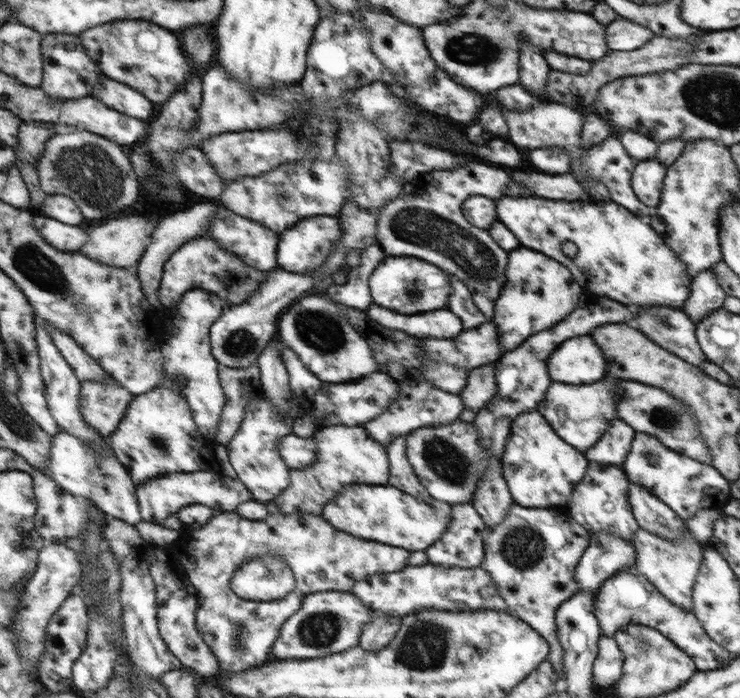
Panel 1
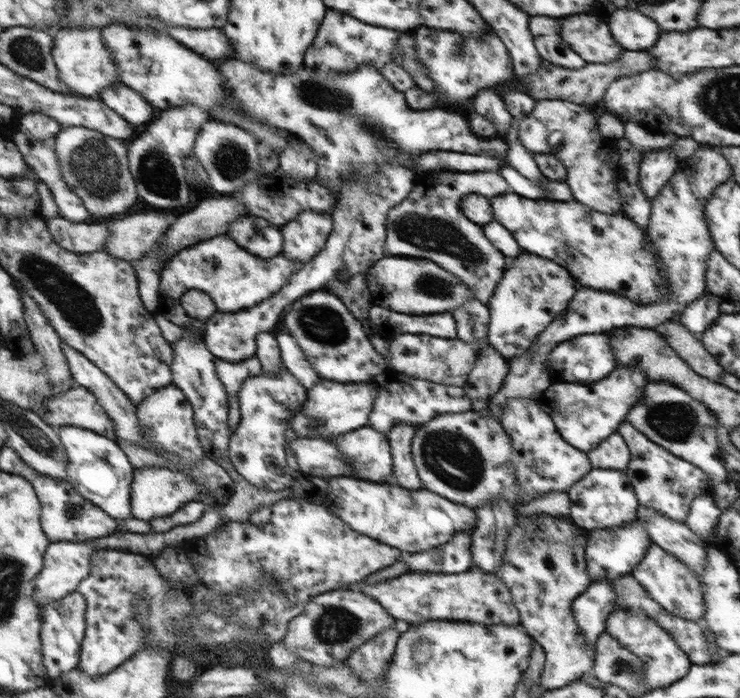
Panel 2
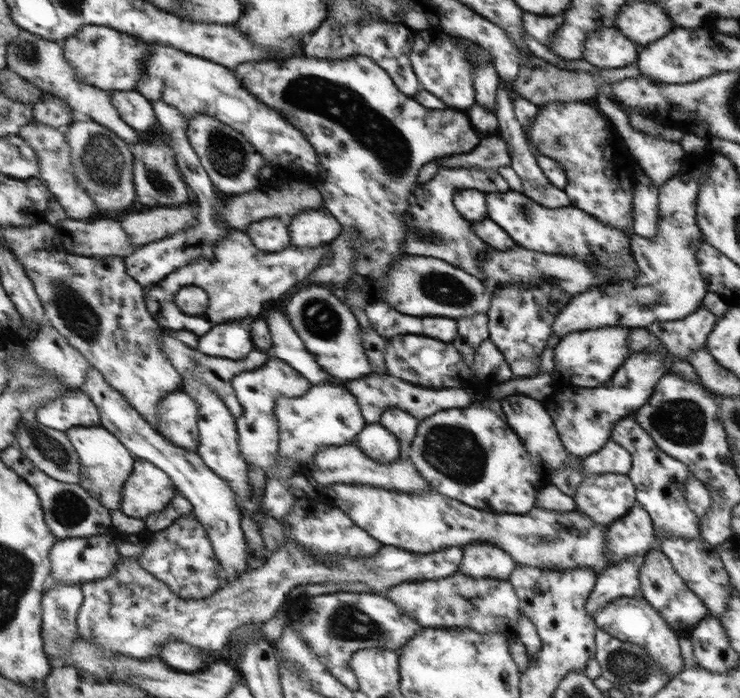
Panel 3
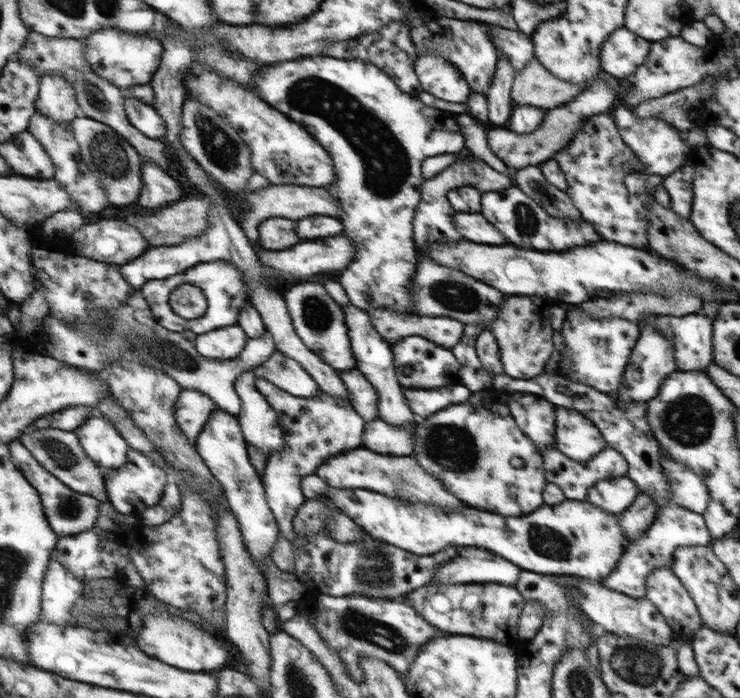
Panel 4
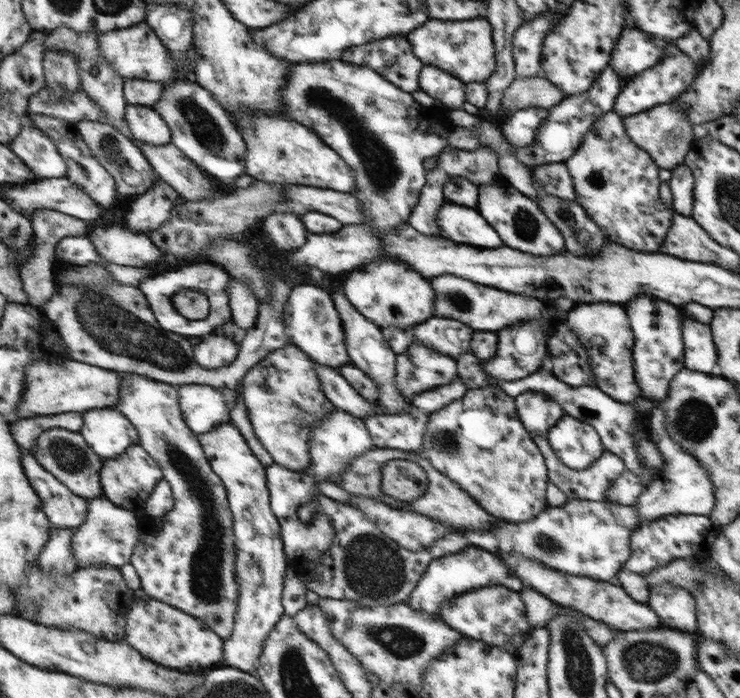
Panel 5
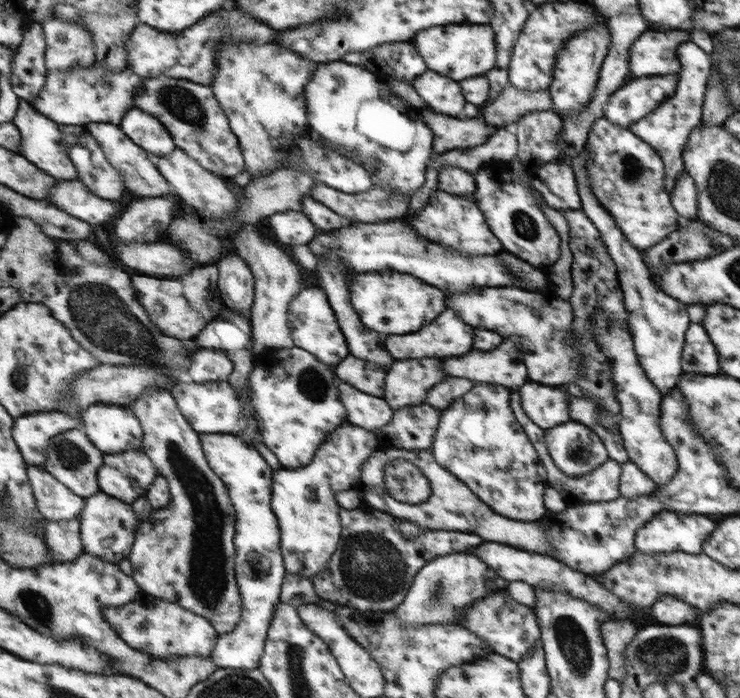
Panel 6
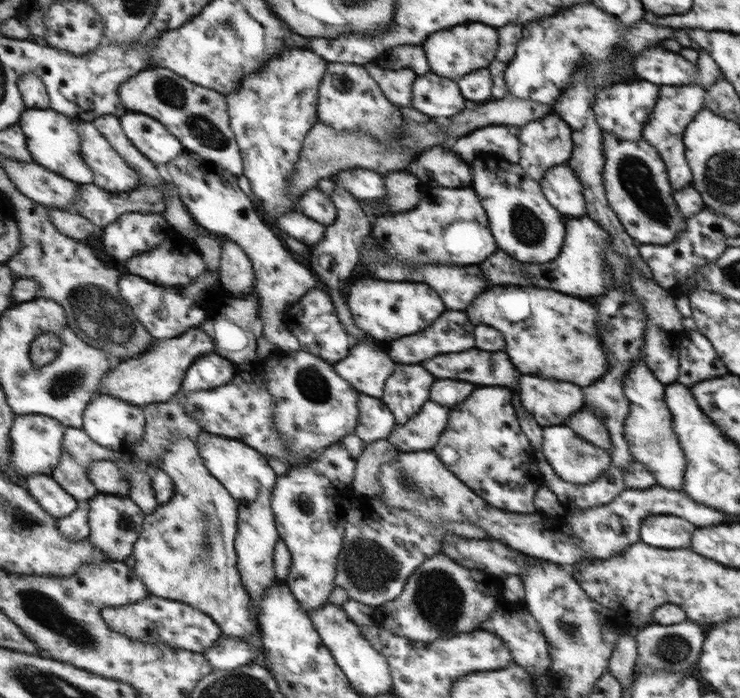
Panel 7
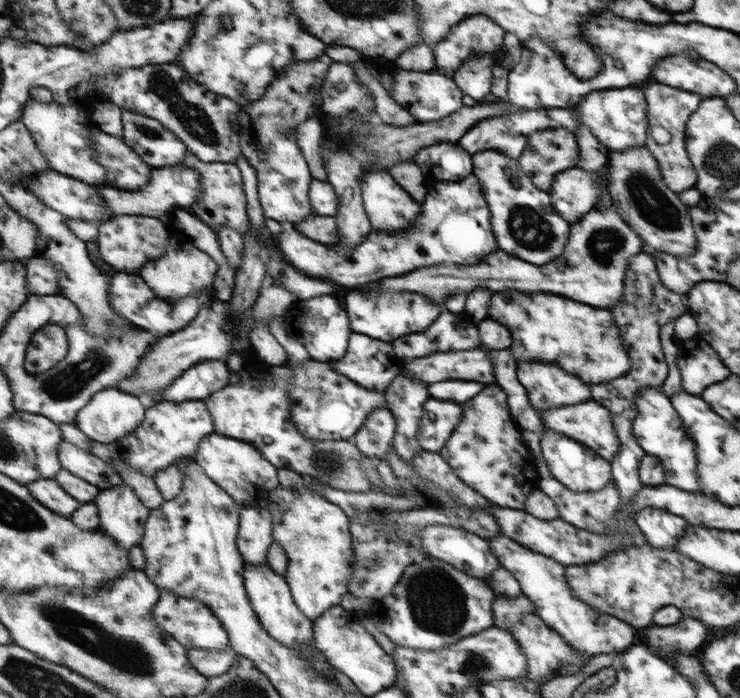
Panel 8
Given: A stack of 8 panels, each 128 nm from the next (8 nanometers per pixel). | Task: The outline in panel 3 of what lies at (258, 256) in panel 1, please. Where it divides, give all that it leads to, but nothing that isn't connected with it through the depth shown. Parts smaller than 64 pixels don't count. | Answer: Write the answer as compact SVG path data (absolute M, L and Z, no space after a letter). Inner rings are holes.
M261 218L247 226L244 232L249 234L253 246L263 252L277 252L290 246L289 231L282 219Z

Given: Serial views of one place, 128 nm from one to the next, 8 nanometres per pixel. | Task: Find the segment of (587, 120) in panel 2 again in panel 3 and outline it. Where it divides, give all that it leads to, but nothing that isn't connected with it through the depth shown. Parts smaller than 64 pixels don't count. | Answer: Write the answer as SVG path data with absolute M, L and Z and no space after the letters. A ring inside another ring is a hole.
M548 102L538 107L535 120L524 130L528 143L533 143L538 154L555 159L567 174L567 184L562 188L570 206L577 207L593 219L622 229L630 238L633 232L633 166L625 146L609 128L605 118L590 105L579 102Z

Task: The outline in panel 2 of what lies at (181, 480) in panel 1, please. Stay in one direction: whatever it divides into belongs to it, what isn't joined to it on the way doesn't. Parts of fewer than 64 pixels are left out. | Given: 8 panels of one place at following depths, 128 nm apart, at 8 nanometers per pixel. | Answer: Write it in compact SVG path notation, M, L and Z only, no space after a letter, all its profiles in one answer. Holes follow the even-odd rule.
M137 468L132 485L133 517L150 521L153 518L169 516L186 502L195 500L202 492L200 485L193 485L181 474L167 468Z

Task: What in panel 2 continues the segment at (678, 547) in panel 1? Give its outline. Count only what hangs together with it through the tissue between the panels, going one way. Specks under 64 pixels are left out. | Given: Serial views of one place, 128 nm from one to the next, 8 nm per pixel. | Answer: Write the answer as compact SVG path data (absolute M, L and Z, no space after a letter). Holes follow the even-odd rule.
M651 543L641 561L629 573L637 580L637 584L640 584L641 588L647 592L647 596L653 602L657 602L667 614L673 614L673 616L679 616L685 620L693 620L693 622L701 621L701 616L705 612L703 593L701 593L697 578L687 568L687 564L678 562L671 554L665 553L661 548Z

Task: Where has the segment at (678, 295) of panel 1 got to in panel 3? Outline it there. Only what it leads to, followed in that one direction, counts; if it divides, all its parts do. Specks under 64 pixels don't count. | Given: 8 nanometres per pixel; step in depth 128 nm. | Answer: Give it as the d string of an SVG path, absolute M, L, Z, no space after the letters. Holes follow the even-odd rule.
M509 189L499 194L489 194L489 218L497 226L507 232L517 246L543 252L571 257L588 262L589 265L597 263L611 271L611 278L620 278L622 282L628 282L640 276L639 267L636 265L631 250L629 235L622 229L613 228L608 223L593 219L591 215L578 210L577 207L565 206L561 208L549 208L535 204L522 192Z

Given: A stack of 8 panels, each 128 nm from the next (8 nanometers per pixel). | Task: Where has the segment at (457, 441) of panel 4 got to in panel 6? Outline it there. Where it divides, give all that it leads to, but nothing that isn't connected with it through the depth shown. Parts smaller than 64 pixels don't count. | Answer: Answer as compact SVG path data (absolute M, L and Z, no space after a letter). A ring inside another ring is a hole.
M477 384L465 396L457 398L447 410L440 411L440 423L435 440L429 449L432 458L444 470L454 475L470 492L485 502L495 513L520 521L540 520L547 512L543 492L549 487L546 466L531 446L521 426L516 422L509 406L509 392L503 386Z

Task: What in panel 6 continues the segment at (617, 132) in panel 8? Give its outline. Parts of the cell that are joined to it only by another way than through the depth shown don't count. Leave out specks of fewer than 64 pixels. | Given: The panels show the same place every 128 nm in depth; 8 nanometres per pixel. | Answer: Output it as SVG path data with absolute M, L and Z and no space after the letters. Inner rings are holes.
M678 74L670 76L635 77L623 83L607 97L607 105L603 109L603 117L616 123L617 126L629 128L631 122L637 122L645 114L649 114L661 101L665 100L677 85Z

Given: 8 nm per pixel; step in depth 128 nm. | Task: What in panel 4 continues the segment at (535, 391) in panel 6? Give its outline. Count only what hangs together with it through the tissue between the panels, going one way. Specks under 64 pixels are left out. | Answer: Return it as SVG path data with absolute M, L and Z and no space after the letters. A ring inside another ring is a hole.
M512 393L509 411L513 410L516 426L544 452L555 446L555 407L540 395Z

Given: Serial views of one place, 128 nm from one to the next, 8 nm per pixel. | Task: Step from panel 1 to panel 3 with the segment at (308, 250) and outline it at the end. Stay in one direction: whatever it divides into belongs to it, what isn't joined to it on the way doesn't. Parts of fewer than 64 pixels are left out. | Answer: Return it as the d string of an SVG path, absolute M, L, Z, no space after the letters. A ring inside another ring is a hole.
M324 208L296 215L291 222L286 222L286 227L290 246L311 248L329 243L343 229Z

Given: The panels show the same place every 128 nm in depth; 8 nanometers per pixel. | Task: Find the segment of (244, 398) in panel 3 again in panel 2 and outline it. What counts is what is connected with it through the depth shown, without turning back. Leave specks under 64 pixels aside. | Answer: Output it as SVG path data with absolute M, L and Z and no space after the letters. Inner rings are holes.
M283 366L277 373L261 372L245 380L239 392L240 423L232 431L228 443L228 456L236 474L252 486L271 492L289 486L291 470L287 468L283 458L283 450L285 450L283 434L287 428L273 428L273 426L279 426L277 422L285 424L291 412L297 412L304 405L305 400L307 400L307 390Z

